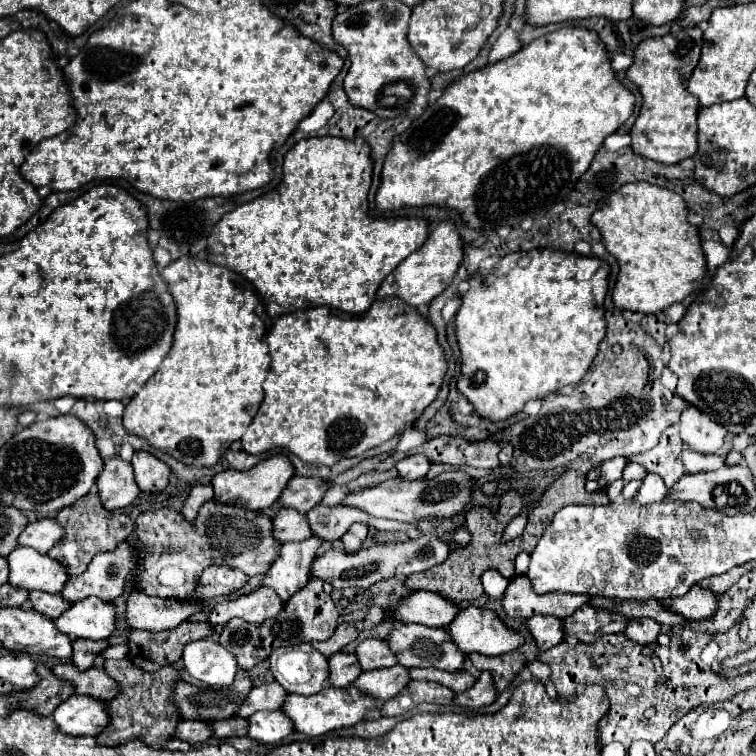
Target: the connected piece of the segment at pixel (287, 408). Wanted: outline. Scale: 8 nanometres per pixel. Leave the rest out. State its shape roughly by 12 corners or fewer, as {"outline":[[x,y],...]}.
{"outline":[[396,297],[286,313],[242,437],[334,465],[402,433],[448,369]]}

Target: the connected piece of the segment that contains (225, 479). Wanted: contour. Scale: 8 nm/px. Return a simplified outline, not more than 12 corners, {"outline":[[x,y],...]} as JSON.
{"outline":[[286,455],[214,475],[214,499],[272,507],[294,475]]}

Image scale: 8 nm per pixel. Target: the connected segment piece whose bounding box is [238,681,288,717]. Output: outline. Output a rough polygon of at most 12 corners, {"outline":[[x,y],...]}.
{"outline":[[278,681],[254,687],[238,715],[282,709],[286,695]]}

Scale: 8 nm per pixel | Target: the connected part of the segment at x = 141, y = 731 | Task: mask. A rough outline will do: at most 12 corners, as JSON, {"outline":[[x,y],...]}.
{"outline":[[128,659],[104,669],[122,685],[112,723],[96,737],[114,747],[142,739],[162,749],[182,721],[174,665],[146,673]]}

